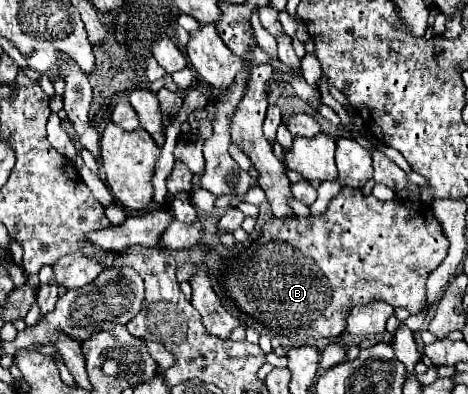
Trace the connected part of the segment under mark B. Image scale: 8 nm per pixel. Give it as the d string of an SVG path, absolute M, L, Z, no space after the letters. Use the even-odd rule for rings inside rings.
M341 187L339 195L331 199L327 211L319 217L269 219L249 249L245 247L239 255L225 261L217 291L225 303L233 303L271 333L285 335L291 341L335 339L345 331L347 315L355 305L383 301L395 309L403 307L409 313L419 313L425 305L427 275L439 267L445 255L447 237L435 215L431 215L431 205L411 199L379 201L373 195L365 197L359 189ZM267 291L277 299L277 305L267 305ZM331 295L333 305L325 305L323 299Z

